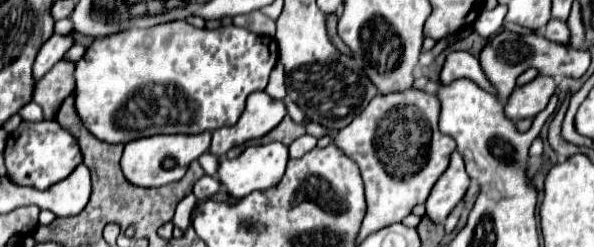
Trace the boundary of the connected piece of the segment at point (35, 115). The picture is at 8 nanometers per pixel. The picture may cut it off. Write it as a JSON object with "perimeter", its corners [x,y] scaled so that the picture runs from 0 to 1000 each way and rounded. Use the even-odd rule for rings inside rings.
{"perimeter":[[[45,417],[42,433],[35,433],[35,449],[32,449],[32,466],[42,482],[42,490],[66,490],[66,482],[72,482],[72,457],[69,457],[69,433],[62,425],[62,417]]]}

